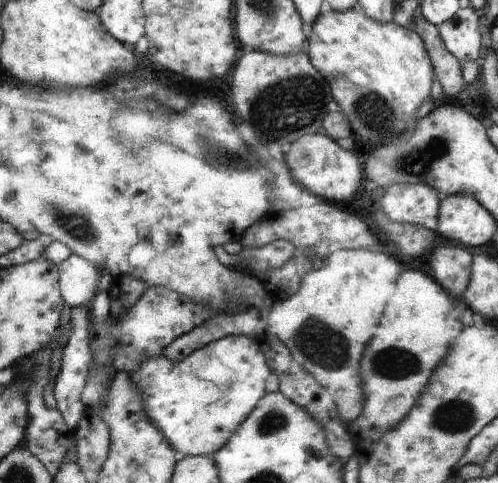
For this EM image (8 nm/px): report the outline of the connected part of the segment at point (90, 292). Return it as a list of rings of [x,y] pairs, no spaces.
[[[71,255],[58,266],[60,290],[68,306],[90,306],[97,294],[101,272],[77,255]]]

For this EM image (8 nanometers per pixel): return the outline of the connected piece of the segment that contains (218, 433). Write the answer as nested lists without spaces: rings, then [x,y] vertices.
[[[268,331],[257,336],[226,336],[224,339],[194,350],[180,362],[168,360],[164,354],[146,358],[136,370],[129,373],[132,384],[142,390],[144,414],[148,420],[162,432],[168,444],[175,450],[177,457],[213,455],[224,446],[224,442],[235,433],[236,428],[256,409],[260,398],[266,394],[266,378],[270,376],[270,368],[266,366],[265,354],[267,347],[276,338]]]

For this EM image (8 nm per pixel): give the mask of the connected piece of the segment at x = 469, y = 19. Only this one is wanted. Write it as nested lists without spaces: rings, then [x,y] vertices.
[[[471,7],[460,8],[452,18],[440,24],[444,47],[454,55],[460,66],[480,56],[480,18]]]

